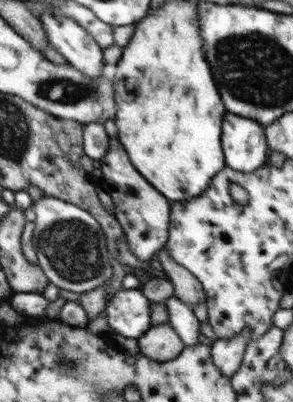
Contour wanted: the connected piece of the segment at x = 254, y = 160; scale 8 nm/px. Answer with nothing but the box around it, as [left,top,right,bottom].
[221,112,271,174]

